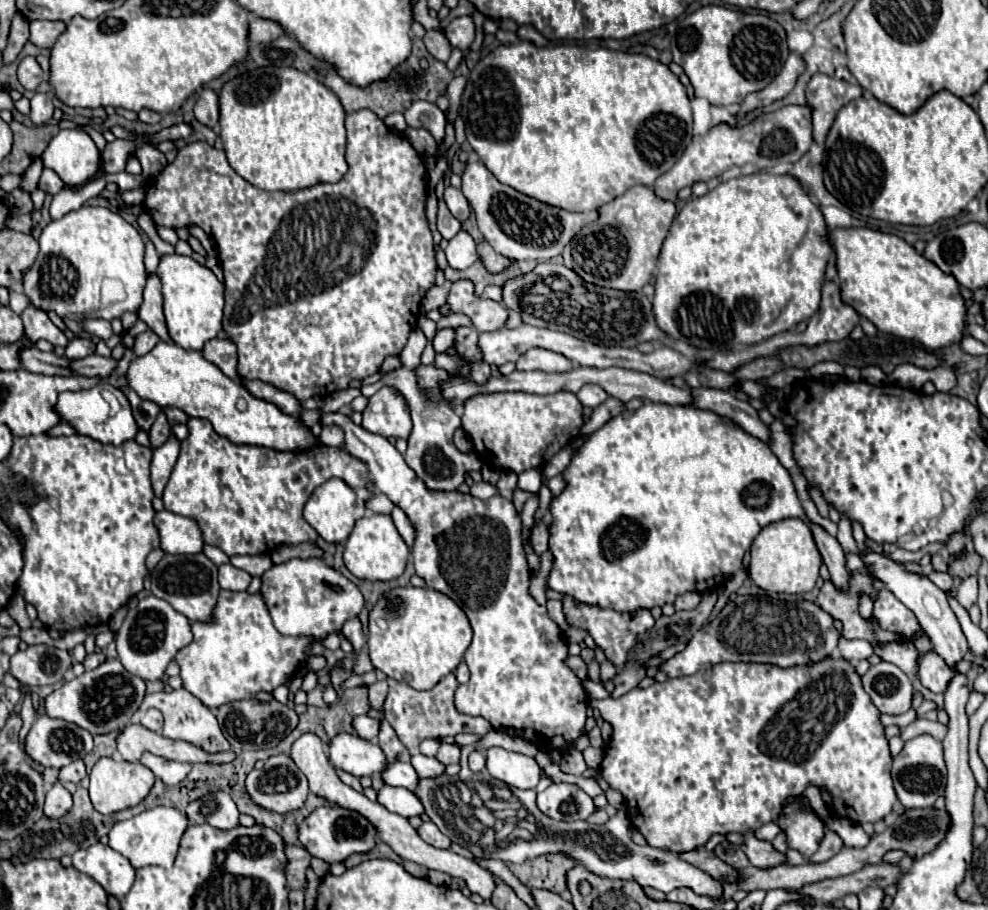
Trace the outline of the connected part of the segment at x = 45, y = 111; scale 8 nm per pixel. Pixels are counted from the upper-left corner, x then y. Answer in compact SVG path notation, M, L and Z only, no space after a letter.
M35 92L35 96L31 98L29 118L31 118L33 124L45 124L53 118L53 102L51 102L49 94Z

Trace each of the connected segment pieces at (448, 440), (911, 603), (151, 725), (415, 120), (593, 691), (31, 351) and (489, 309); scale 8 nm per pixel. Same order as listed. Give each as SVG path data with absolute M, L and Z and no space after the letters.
M415 328L409 336L407 346L399 354L399 358L403 362L403 368L385 374L379 382L362 386L361 392L366 392L366 397L369 398L381 386L389 386L389 382L393 382L393 386L397 386L405 394L405 398L409 402L411 418L413 418L413 432L407 440L409 446L407 446L407 452L405 452L405 462L409 464L409 468L413 468L417 472L417 476L429 488L433 488L433 490L457 490L465 482L465 476L471 470L481 470L481 460L477 456L463 454L455 448L453 432L461 426L461 418L455 414L455 410L447 402L425 402L425 398L421 398L421 392L417 390L417 380L413 378L413 366L421 364L419 358L421 358L421 352L423 352L425 344L427 344L425 334L419 328Z
M865 550L865 556L863 556L863 562L865 566L871 570L871 574L875 578L879 578L881 582L885 582L885 586L905 604L909 606L909 610L913 610L917 614L917 620L919 624L923 626L925 634L929 636L931 644L933 644L933 650L953 668L957 662L961 662L969 650L967 646L967 638L957 622L957 616L953 614L953 610L949 608L947 604L947 598L945 598L945 592L941 588L937 588L929 578L925 576L919 576L919 574L911 574L903 568L903 564L899 562L893 562L877 552L869 552Z
M147 710L145 716L141 718L141 724L153 732L161 732L161 712L159 710Z
M413 102L413 106L405 112L405 122L409 128L429 130L437 142L443 140L445 114L431 102Z
M590 678L583 680L583 688L585 688L585 694L587 694L591 700L595 700L595 698L607 698L607 696L609 696L609 692L607 692L601 684L595 684Z
M19 348L17 358L21 362L21 366L29 372L37 372L37 374L59 374L59 376L67 376L65 370L61 370L61 366L57 366L57 362L65 362L65 358L59 358L55 354L47 354L41 352L37 348Z
M457 280L453 282L449 296L447 296L447 306L453 313L465 314L471 318L473 326L479 332L493 332L503 328L507 310L495 300L485 300L475 294L475 286L471 280Z

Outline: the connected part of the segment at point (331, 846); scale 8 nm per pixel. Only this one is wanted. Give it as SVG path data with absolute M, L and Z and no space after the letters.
M321 806L315 808L297 828L299 834L299 842L303 844L303 848L315 856L325 860L327 864L339 862L339 860L347 860L349 856L353 856L353 852L367 852L375 846L377 842L377 832L373 830L373 826L369 826L369 822L365 822L365 818L361 818L361 814L353 814L353 810L341 810L339 806Z

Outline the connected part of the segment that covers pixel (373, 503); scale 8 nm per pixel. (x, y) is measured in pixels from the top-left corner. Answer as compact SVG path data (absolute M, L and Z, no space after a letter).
M383 493L373 494L367 501L366 507L378 513L390 514L395 505Z

